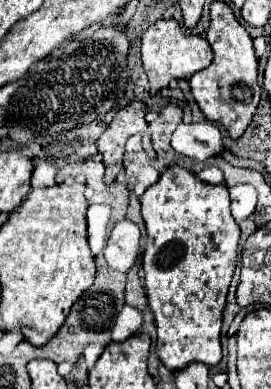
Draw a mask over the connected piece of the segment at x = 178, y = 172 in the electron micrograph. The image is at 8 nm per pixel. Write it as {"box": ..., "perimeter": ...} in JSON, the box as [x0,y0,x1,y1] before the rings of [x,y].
{"box":[141,165,239,371],"perimeter":[[[173,165],[167,171],[163,171],[159,181],[147,187],[147,191],[141,197],[141,213],[147,225],[147,245],[143,253],[145,291],[159,333],[159,359],[171,371],[179,371],[187,367],[191,361],[199,361],[205,365],[217,365],[221,361],[221,315],[231,275],[237,265],[239,245],[239,225],[231,217],[229,203],[229,191],[225,185],[203,183],[197,175],[179,165]]]}

